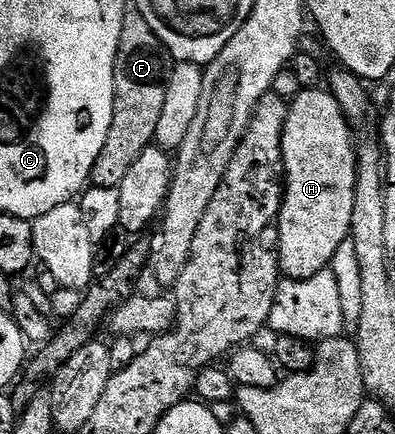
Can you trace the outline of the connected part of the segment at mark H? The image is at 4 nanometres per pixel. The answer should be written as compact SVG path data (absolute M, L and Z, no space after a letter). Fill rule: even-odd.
M325 88L303 89L299 97L295 97L290 110L288 111L288 119L284 127L284 135L282 136L282 164L284 166L284 192L282 194L282 209L278 213L278 244L276 252L278 254L278 263L281 272L285 274L291 281L299 281L300 279L308 279L312 275L316 275L320 270L329 266L330 260L336 255L336 251L340 247L340 243L344 243L350 236L350 224L352 223L352 203L354 202L354 192L356 191L356 163L358 155L356 152L356 137L350 134L352 129L351 122L346 120L342 114L337 99L330 94Z

